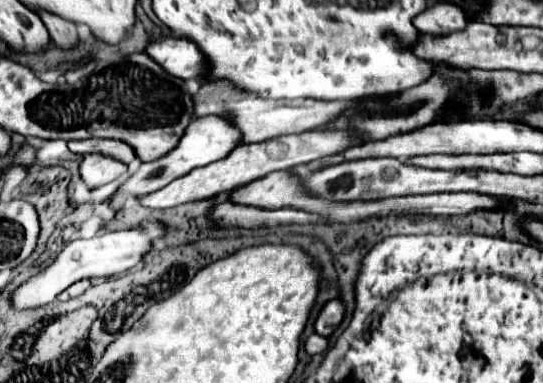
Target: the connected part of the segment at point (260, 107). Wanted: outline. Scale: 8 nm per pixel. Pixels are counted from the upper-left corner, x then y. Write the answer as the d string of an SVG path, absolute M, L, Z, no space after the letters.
M225 81L201 85L191 95L191 99L195 99L193 119L203 117L203 115L223 115L225 119L231 119L231 123L235 123L235 127L239 127L239 133L241 133L239 145L261 143L271 137L309 131L311 127L319 127L319 125L325 125L327 121L335 119L335 115L339 115L345 109L345 105L349 105L349 101L325 103L325 101L311 101L311 99L295 99L295 101L259 99L253 93L235 91L231 87L231 83L225 83Z

